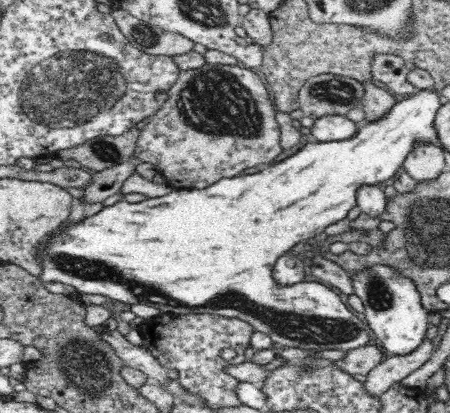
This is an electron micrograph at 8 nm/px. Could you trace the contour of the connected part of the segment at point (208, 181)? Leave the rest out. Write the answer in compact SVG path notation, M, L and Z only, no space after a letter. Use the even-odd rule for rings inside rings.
M206 63L204 66L194 70L181 71L176 82L168 88L169 98L162 104L159 110L152 116L152 120L148 123L140 133L138 137L134 158L139 162L150 162L154 165L154 168L165 178L165 185L167 189L203 189L207 186L212 186L215 182L218 182L221 178L234 178L238 174L244 174L246 168L254 168L255 166L262 166L264 164L271 164L274 162L274 158L282 152L280 147L280 128L278 122L275 120L277 110L275 105L270 103L268 98L268 90L264 79L246 67L240 68L238 65L224 65L224 64L210 64Z

